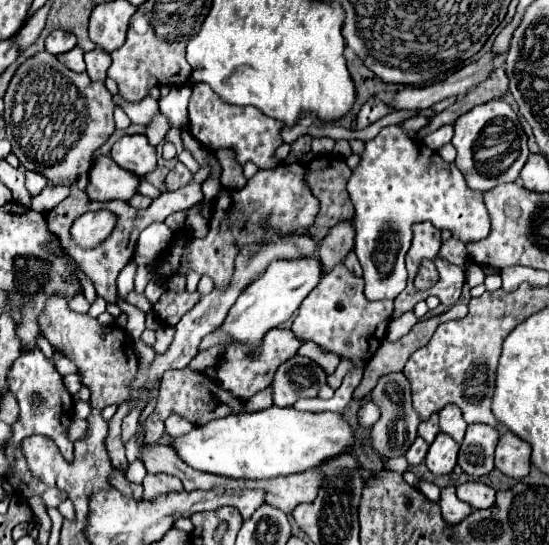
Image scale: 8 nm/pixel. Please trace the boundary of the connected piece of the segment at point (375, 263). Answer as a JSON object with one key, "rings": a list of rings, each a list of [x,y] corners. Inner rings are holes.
{"rings":[[[398,125],[384,127],[374,139],[366,141],[360,165],[352,171],[348,181],[348,193],[354,203],[354,225],[356,225],[356,255],[362,265],[364,295],[370,301],[394,299],[406,287],[406,267],[404,257],[412,241],[412,225],[418,221],[432,221],[438,229],[448,229],[460,241],[480,241],[490,233],[490,217],[482,201],[482,193],[472,191],[462,173],[454,163],[446,163],[436,151],[428,149],[424,143],[412,141]]]}

